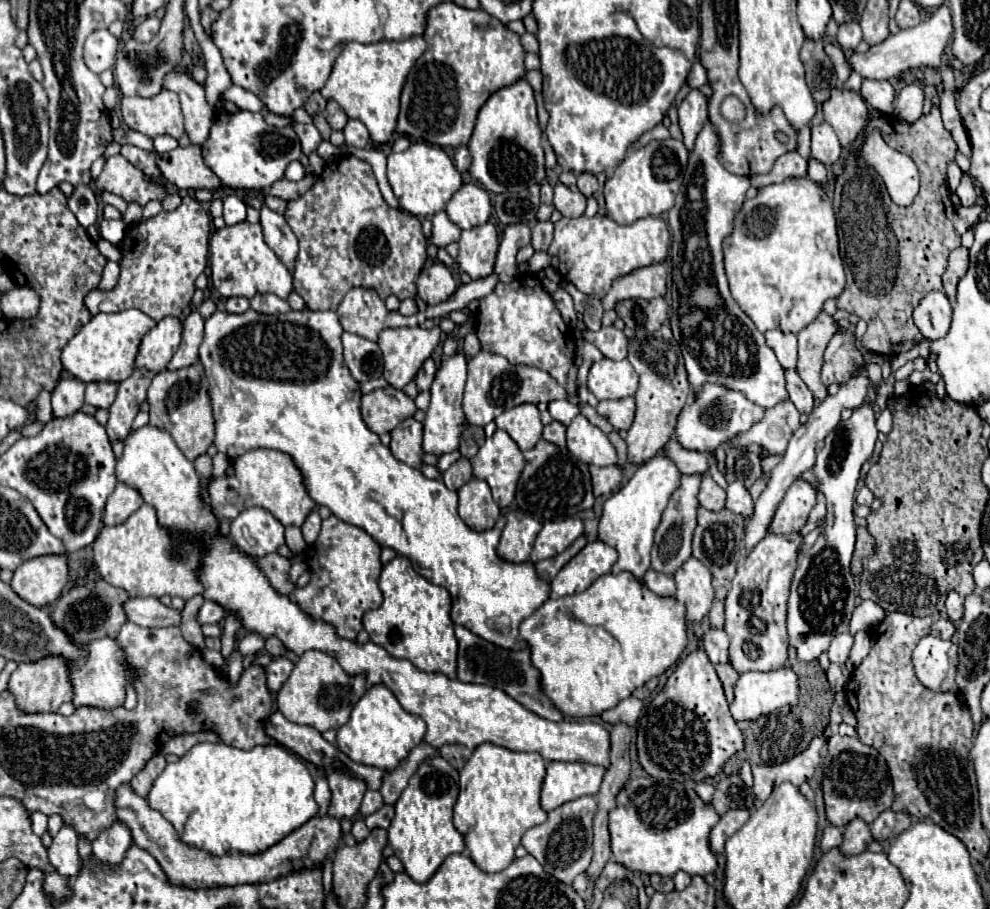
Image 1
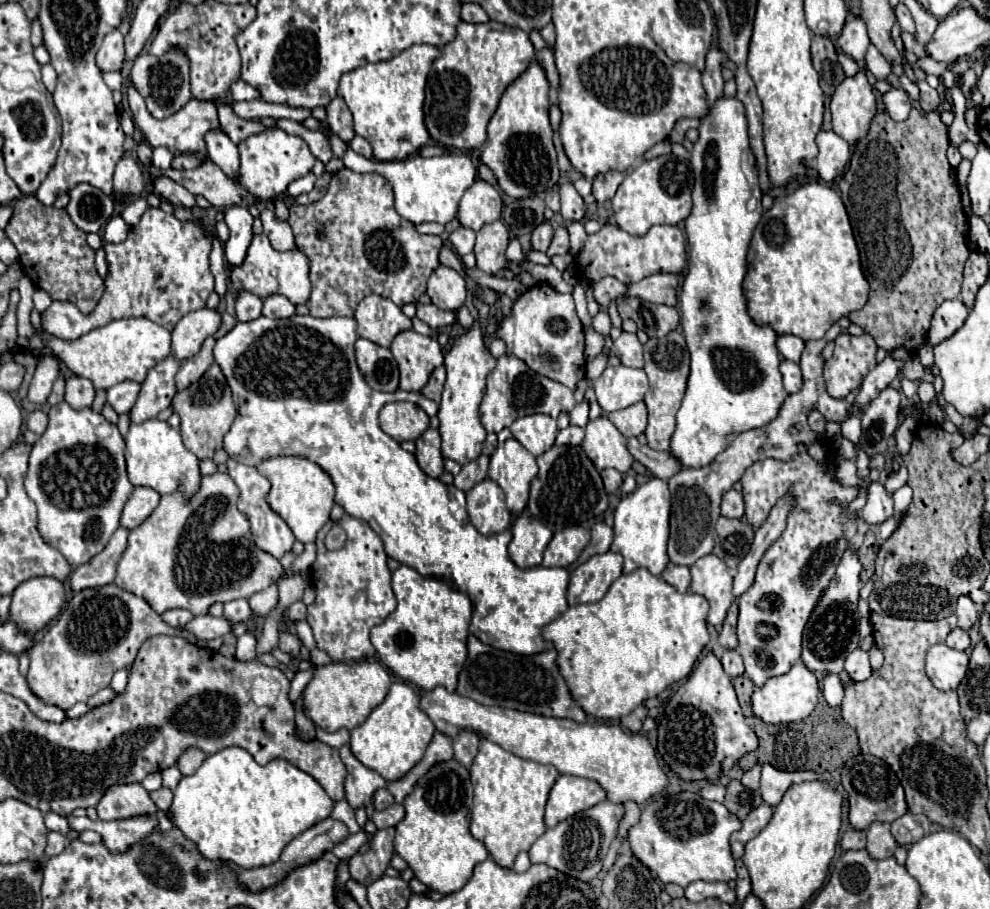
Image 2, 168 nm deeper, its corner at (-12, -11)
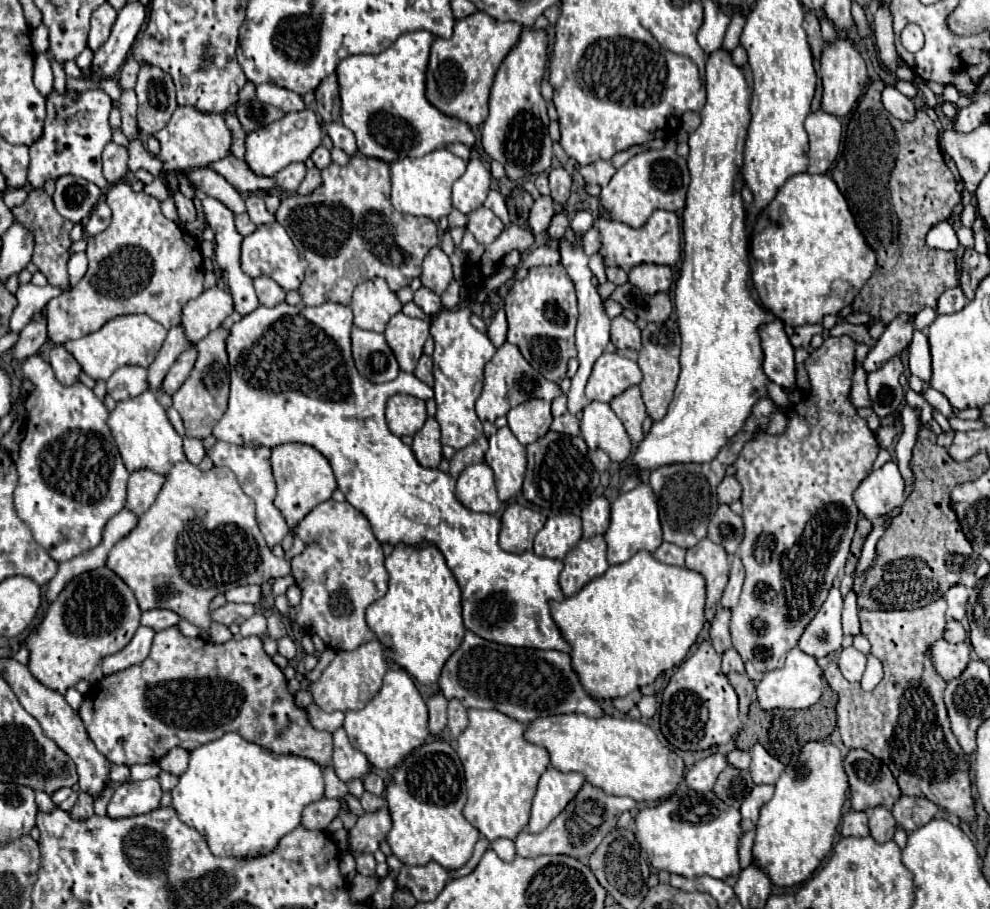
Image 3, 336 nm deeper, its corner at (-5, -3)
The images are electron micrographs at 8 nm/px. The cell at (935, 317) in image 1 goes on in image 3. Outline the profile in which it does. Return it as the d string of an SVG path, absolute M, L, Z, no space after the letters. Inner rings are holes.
M953 287L949 291L945 291L941 297L939 297L939 303L937 303L937 313L943 315L943 313L955 313L955 311L961 311L965 307L967 299L963 295L963 291L959 287Z

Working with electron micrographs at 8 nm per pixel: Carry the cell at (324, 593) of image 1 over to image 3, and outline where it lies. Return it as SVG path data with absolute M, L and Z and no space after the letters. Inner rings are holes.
M333 499L317 505L299 525L297 533L305 543L305 551L291 559L291 571L297 579L297 585L303 591L303 599L299 607L295 609L297 623L307 633L317 633L323 643L333 649L357 649L359 645L371 641L375 635L369 631L365 623L365 611L369 605L379 601L387 593L387 571L385 571L385 557L381 551L381 543L375 539L369 521L363 513L359 513L355 507L351 507L347 501L337 503Z

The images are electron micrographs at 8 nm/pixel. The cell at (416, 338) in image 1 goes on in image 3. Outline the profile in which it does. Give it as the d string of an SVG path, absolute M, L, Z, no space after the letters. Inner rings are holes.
M397 313L387 323L383 335L399 361L399 369L405 373L413 373L419 357L423 355L425 339L429 337L429 323Z

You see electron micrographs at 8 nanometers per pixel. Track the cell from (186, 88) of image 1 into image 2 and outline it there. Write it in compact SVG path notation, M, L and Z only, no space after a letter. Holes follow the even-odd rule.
M210 131L206 135L206 147L208 147L208 159L216 163L234 183L238 183L238 147L230 141L230 137L224 131Z

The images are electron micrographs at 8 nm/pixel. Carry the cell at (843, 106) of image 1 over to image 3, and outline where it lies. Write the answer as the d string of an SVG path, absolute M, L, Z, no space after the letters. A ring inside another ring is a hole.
M837 39L833 45L825 45L821 57L821 79L823 79L823 111L835 117L845 117L857 103L867 83L867 67L857 49L847 39Z

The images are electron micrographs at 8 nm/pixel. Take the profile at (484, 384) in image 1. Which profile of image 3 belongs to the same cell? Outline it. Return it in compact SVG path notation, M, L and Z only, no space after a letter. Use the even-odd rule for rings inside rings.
M503 343L495 355L491 357L491 361L485 365L485 385L483 385L483 393L479 395L475 407L477 407L477 417L481 421L495 421L501 415L507 415L507 411L511 407L517 407L529 399L545 399L545 401L553 401L555 397L559 397L563 391L557 383L545 379L541 373L537 373L521 355L521 351L517 349L517 345L511 343Z

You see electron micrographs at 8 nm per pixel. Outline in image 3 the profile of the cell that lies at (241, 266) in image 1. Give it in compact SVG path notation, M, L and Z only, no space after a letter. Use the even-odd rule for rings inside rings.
M275 223L273 227L257 227L257 231L253 231L251 235L247 235L243 239L241 269L243 269L243 273L247 273L253 279L265 275L265 277L271 277L273 281L277 281L285 291L297 291L299 285L303 283L305 267L307 267L305 257L299 253L299 249L293 245L291 237L279 223Z

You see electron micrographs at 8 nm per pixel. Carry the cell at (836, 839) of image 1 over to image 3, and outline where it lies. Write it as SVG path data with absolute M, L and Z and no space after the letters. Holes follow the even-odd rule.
M851 811L843 817L841 823L841 835L843 837L867 837L869 827L867 827L867 815Z

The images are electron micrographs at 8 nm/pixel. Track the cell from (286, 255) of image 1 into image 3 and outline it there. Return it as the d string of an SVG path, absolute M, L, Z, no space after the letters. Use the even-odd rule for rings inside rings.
M249 195L247 197L247 213L249 213L249 217L251 217L251 221L255 225L267 225L267 227L271 227L275 223L275 215L271 215L267 211L265 201L259 195Z

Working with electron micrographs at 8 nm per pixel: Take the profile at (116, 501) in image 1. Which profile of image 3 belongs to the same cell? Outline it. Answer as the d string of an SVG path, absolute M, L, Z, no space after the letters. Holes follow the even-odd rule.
M141 469L141 471L131 473L129 485L127 485L125 509L133 511L137 517L143 515L153 505L163 483L165 483L165 477L149 471L149 469Z

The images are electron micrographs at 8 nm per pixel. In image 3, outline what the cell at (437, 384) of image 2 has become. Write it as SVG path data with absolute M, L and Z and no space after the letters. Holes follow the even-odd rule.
M421 355L417 369L415 369L415 377L421 379L423 383L427 383L429 387L433 387L433 359L427 355Z

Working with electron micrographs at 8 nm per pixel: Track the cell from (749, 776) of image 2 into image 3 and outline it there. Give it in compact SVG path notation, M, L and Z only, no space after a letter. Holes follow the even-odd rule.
M733 749L733 751L727 755L727 761L729 761L731 767L737 767L737 769L749 769L751 757L749 757L749 753L745 753L745 751Z

